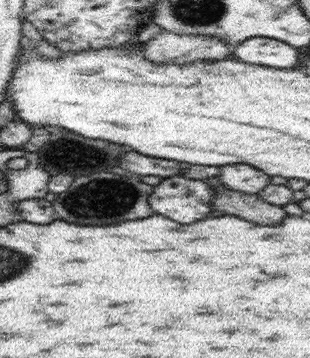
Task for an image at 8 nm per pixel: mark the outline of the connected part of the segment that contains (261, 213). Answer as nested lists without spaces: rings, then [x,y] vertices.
[[[224,186],[217,189],[213,206],[217,210],[223,210],[225,214],[239,216],[243,220],[265,224],[265,226],[277,226],[285,220],[285,210],[279,206],[273,206],[263,200],[259,194],[239,194]]]

